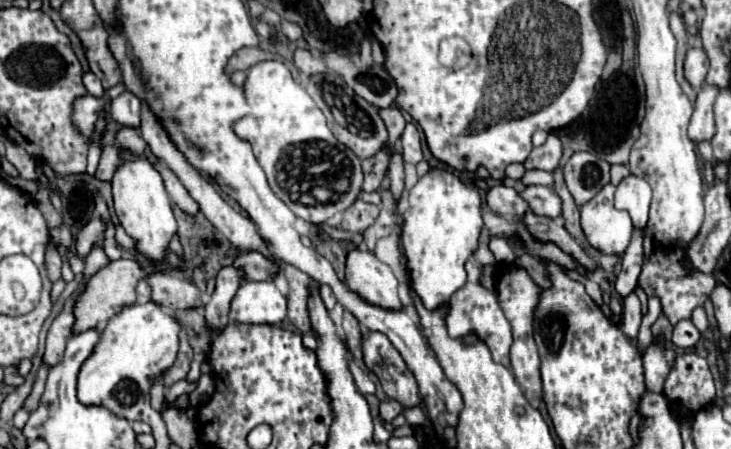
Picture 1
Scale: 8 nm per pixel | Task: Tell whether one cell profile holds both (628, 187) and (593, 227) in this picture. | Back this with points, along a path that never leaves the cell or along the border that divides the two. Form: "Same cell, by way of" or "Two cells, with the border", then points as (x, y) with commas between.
Two cells, with the border (616, 187), (616, 209), (628, 211), (633, 223), (633, 227)

